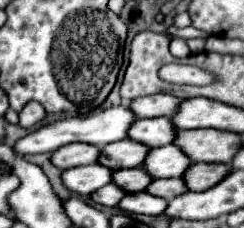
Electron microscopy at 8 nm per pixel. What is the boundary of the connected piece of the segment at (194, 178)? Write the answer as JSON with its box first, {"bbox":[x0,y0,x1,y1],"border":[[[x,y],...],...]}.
{"bbox":[182,163,228,191],"border":[[[192,163],[186,169],[186,175],[182,175],[182,179],[190,191],[204,191],[218,183],[222,175],[226,175],[226,171],[228,167],[220,163]]]}

